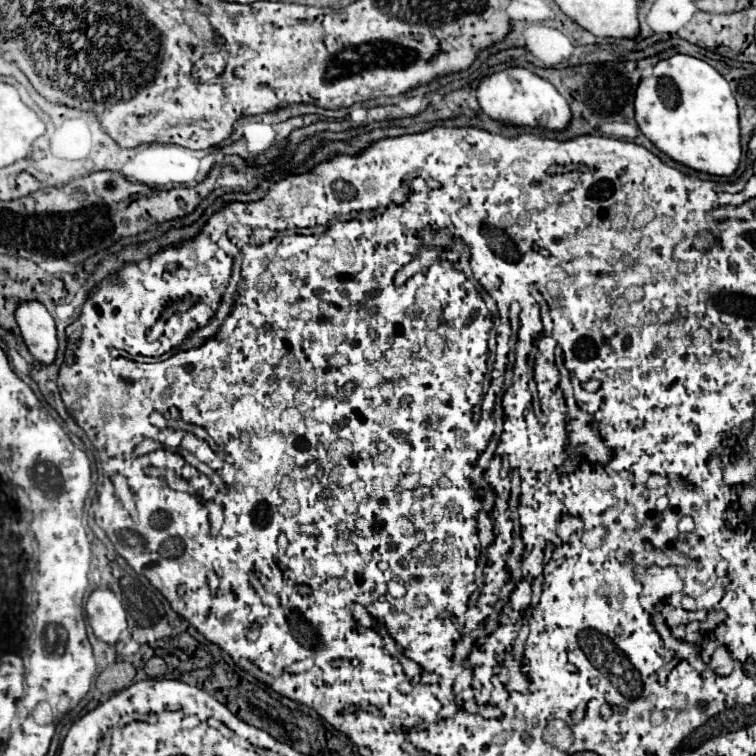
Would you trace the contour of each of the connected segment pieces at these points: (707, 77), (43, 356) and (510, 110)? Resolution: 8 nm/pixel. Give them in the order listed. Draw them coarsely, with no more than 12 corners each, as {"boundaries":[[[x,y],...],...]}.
{"boundaries":[[[673,54],[635,90],[639,130],[697,172],[741,160],[729,82]],[[41,302],[15,310],[29,352],[51,364],[57,352],[55,320]],[[527,68],[483,76],[481,110],[493,120],[563,130],[567,100]]]}

